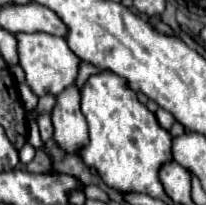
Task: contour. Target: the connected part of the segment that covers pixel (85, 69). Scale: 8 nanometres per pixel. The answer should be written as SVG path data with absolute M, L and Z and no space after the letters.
M82 61L80 63L80 69L78 69L78 77L76 77L76 85L82 89L82 85L86 83L86 79L90 77L90 75L94 75L94 73L100 73L102 69L98 69L98 67L94 67L94 65L90 65L90 63L86 63L86 61Z

